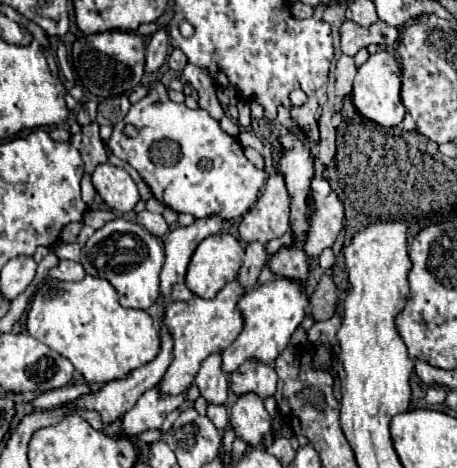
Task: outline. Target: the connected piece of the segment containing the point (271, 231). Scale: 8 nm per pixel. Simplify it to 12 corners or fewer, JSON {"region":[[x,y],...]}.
{"region":[[279,173],[267,179],[243,215],[239,237],[267,243],[289,231],[289,191]]}

